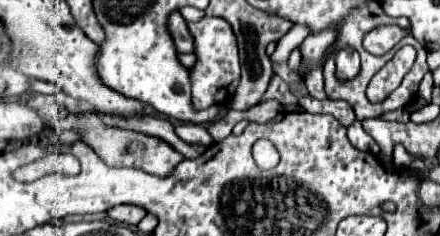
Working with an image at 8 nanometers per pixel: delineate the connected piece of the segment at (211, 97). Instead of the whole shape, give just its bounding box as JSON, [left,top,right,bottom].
[189,16,241,110]

